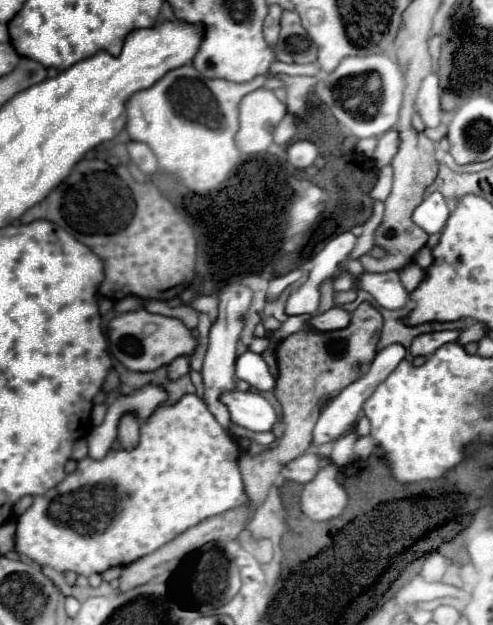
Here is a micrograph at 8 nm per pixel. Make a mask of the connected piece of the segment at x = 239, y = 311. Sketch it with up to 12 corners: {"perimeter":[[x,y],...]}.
{"perimeter":[[240,282],[220,290],[202,378],[208,410],[228,436],[220,396],[236,388],[236,344],[252,290]]}

